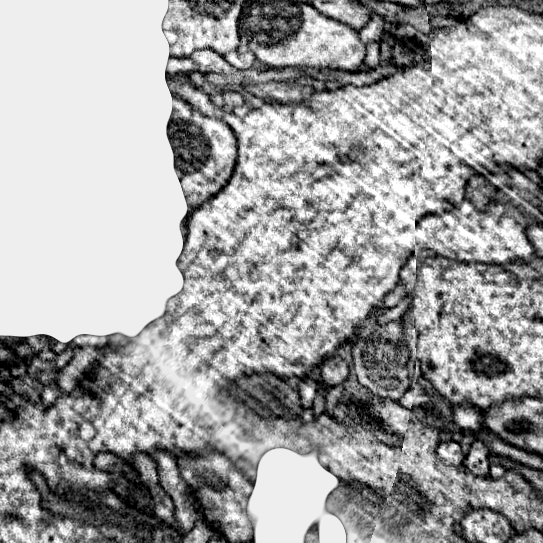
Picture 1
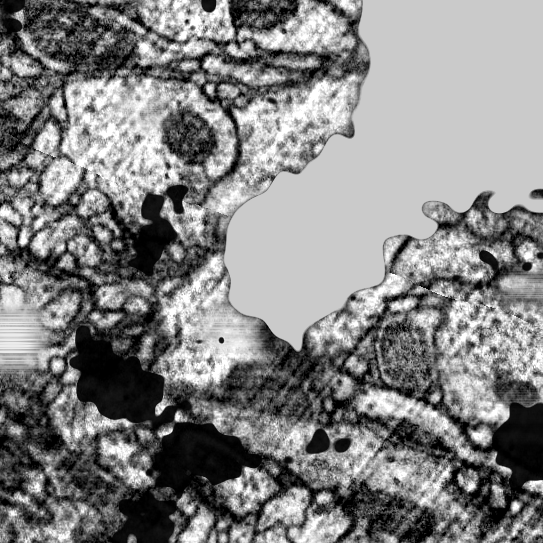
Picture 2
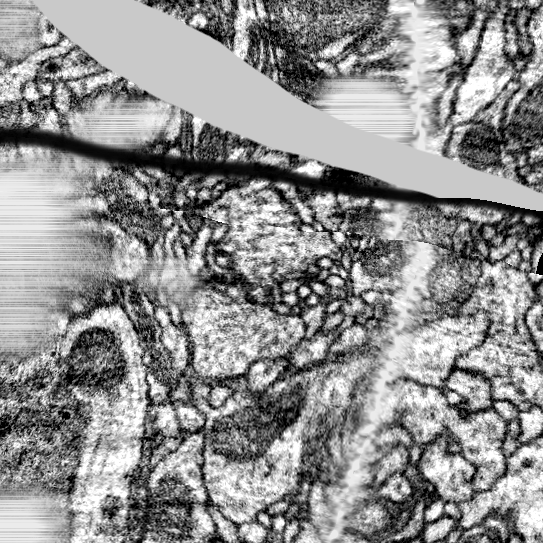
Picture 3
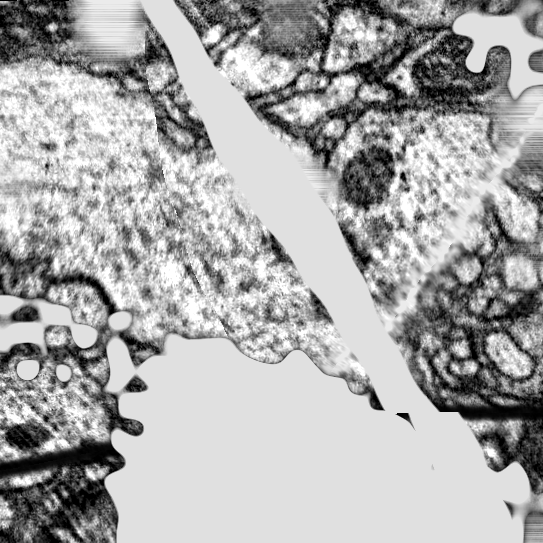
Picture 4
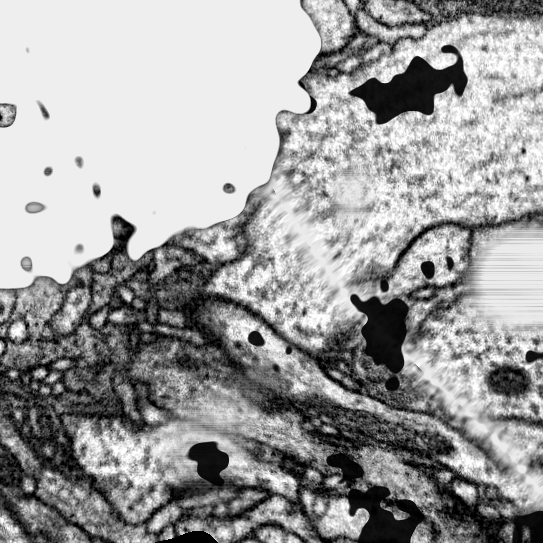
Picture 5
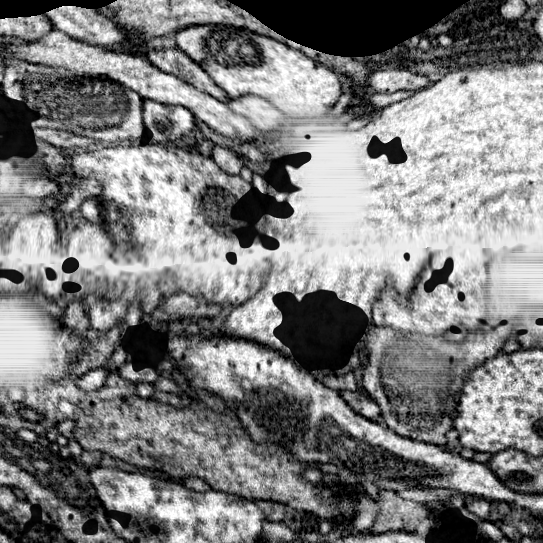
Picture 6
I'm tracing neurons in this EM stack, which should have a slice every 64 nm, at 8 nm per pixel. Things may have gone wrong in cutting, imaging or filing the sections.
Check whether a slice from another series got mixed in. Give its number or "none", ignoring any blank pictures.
3

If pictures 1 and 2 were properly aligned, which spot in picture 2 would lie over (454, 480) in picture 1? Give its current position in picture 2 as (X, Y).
(474, 507)

